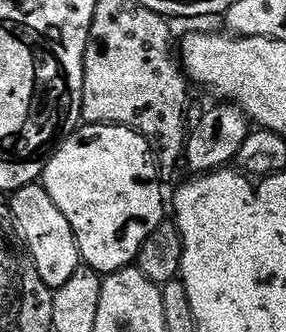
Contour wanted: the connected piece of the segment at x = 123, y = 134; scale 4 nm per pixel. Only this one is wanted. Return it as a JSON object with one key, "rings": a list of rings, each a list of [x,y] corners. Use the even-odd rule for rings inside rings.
{"rings":[[[84,125],[44,163],[42,185],[46,193],[62,209],[66,221],[76,234],[83,266],[91,267],[101,276],[111,275],[137,262],[142,245],[157,234],[166,215],[166,195],[160,184],[162,168],[154,154],[152,143],[129,126]]]}

